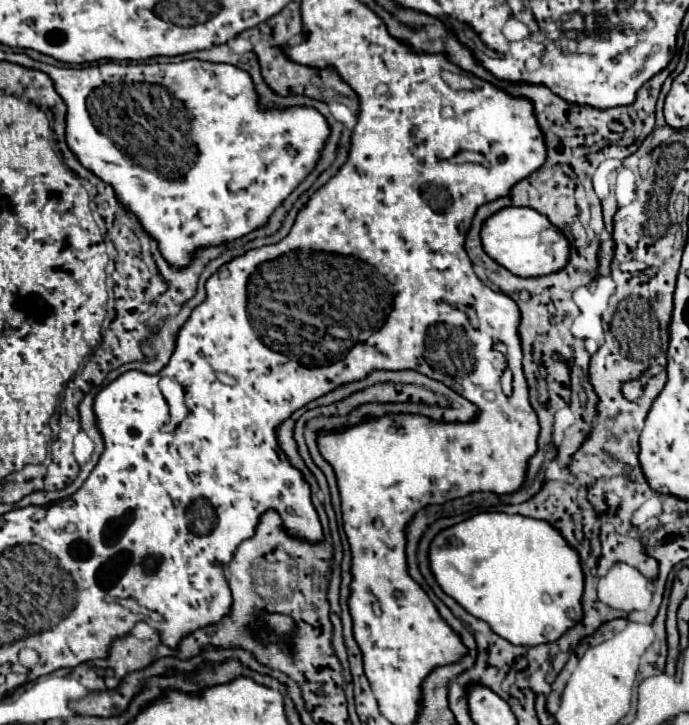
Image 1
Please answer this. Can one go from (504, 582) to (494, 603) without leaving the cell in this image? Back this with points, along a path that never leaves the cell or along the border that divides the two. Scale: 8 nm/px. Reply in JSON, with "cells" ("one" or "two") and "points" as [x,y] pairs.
{"cells":"one","points":[[495,593]]}

